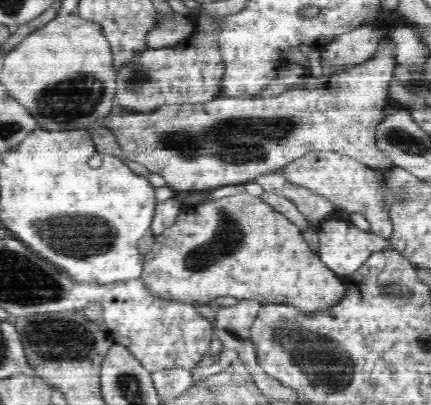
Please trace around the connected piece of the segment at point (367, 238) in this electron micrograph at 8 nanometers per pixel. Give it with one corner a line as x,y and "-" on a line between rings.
333,209
320,222
314,226
321,244
321,253
319,257
323,263
332,269
338,276
352,276
361,269
362,265
375,253
383,249
389,240
377,235
370,229
365,231
353,224
352,221
345,219
339,209

